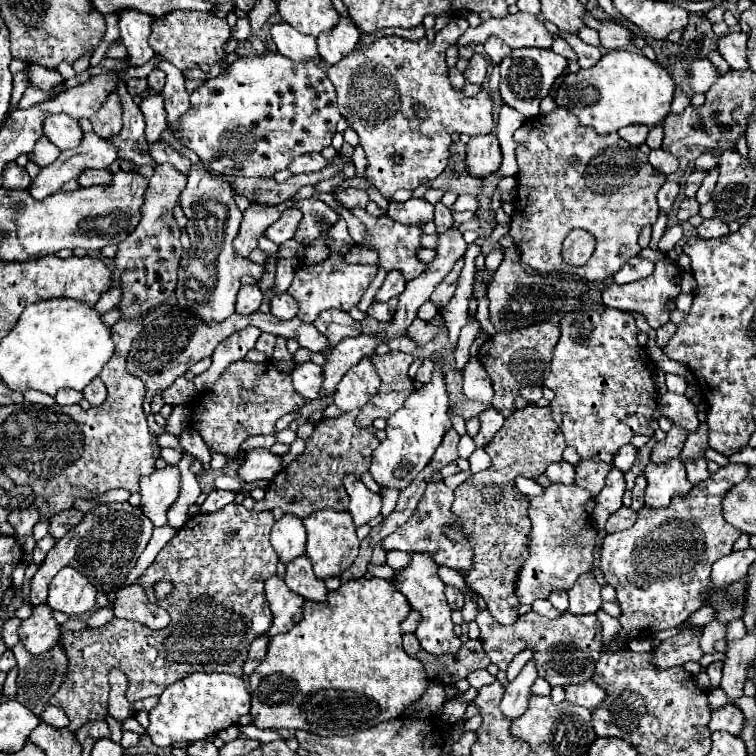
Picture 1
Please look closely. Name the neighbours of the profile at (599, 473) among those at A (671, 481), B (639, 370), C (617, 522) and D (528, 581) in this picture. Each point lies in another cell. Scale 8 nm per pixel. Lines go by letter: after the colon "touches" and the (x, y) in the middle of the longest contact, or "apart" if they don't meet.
A: apart
B: touches (597, 458)
C: apart
D: touches (584, 488)

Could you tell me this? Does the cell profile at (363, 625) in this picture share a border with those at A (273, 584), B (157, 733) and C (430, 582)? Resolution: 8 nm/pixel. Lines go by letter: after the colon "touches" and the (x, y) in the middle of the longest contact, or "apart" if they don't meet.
A: touches (292, 626)
B: touches (250, 701)
C: touches (403, 595)

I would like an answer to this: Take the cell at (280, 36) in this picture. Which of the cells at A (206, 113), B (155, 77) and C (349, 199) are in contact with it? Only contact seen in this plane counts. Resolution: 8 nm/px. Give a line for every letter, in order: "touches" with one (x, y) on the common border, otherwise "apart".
A: touches (293, 59)
B: apart
C: apart

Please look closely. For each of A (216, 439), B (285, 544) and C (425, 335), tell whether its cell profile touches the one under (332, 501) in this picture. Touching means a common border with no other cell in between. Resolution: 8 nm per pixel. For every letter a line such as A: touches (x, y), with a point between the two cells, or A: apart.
A: apart
B: touches (295, 515)
C: apart

